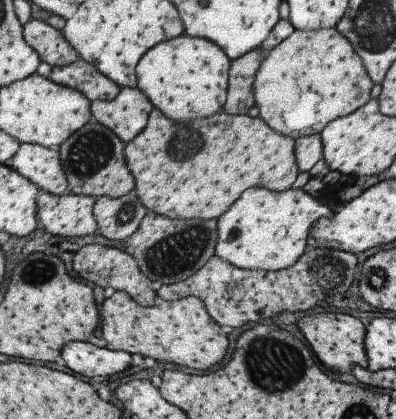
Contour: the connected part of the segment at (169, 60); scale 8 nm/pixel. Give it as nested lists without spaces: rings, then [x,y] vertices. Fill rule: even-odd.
[[[183,34],[145,52],[136,65],[138,88],[163,115],[178,123],[211,117],[225,105],[231,62],[213,41]]]

